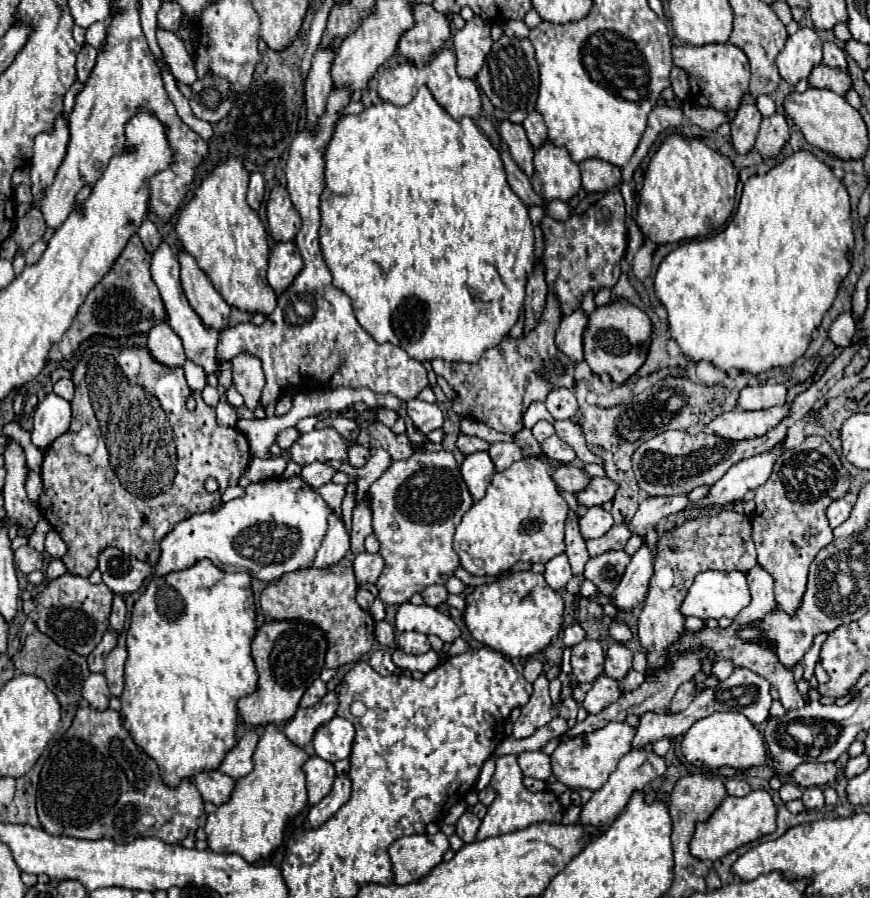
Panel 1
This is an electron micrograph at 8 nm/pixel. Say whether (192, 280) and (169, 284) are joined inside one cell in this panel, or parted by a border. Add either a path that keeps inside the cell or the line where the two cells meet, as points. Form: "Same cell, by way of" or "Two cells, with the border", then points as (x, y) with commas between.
Two cells, with the border (177, 253), (180, 264), (181, 284), (191, 308), (197, 312), (205, 326), (219, 331)

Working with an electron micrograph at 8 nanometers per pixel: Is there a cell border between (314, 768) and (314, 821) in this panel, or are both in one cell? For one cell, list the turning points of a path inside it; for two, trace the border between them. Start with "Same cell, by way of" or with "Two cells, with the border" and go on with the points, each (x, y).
Two cells, with the border (311, 806), (321, 802), (331, 792), (335, 778), (338, 775)

